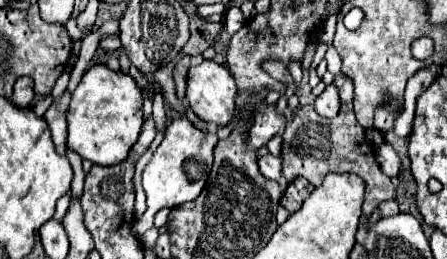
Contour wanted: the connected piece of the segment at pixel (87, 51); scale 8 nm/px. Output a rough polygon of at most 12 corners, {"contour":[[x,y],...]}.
{"contour":[[118,20],[82,40],[80,56],[70,72],[68,92],[78,86],[102,36],[118,34]]}

